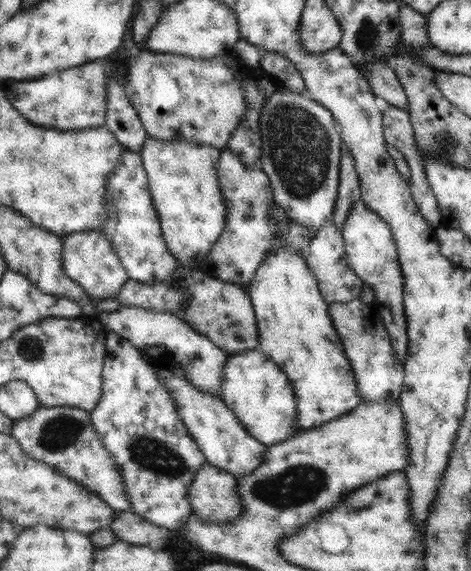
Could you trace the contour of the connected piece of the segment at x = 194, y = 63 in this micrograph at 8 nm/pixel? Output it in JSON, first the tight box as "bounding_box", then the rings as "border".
{"bounding_box":[123,49,247,150],"border":[[[146,49],[135,51],[130,56],[126,86],[123,88],[147,136],[158,140],[184,139],[223,150],[246,115],[247,102],[242,90],[244,74],[245,67],[233,56],[202,59],[180,54],[154,53]]]}

